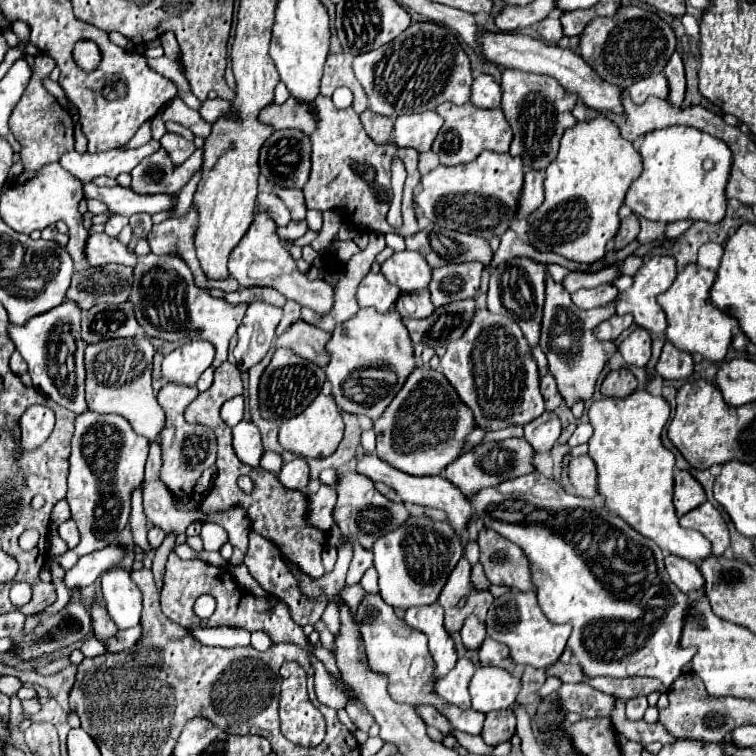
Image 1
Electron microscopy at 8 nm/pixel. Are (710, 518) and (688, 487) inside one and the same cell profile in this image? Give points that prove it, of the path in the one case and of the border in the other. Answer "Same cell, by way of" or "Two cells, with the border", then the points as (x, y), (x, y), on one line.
Two cells, with the border (678, 516), (683, 516), (683, 514), (687, 514), (689, 510), (692, 510), (694, 507), (701, 506), (701, 504), (704, 504), (708, 500)

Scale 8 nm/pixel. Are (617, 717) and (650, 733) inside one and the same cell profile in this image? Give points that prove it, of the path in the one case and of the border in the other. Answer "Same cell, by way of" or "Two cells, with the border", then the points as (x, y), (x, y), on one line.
Same cell, by way of (629, 727), (640, 725)

